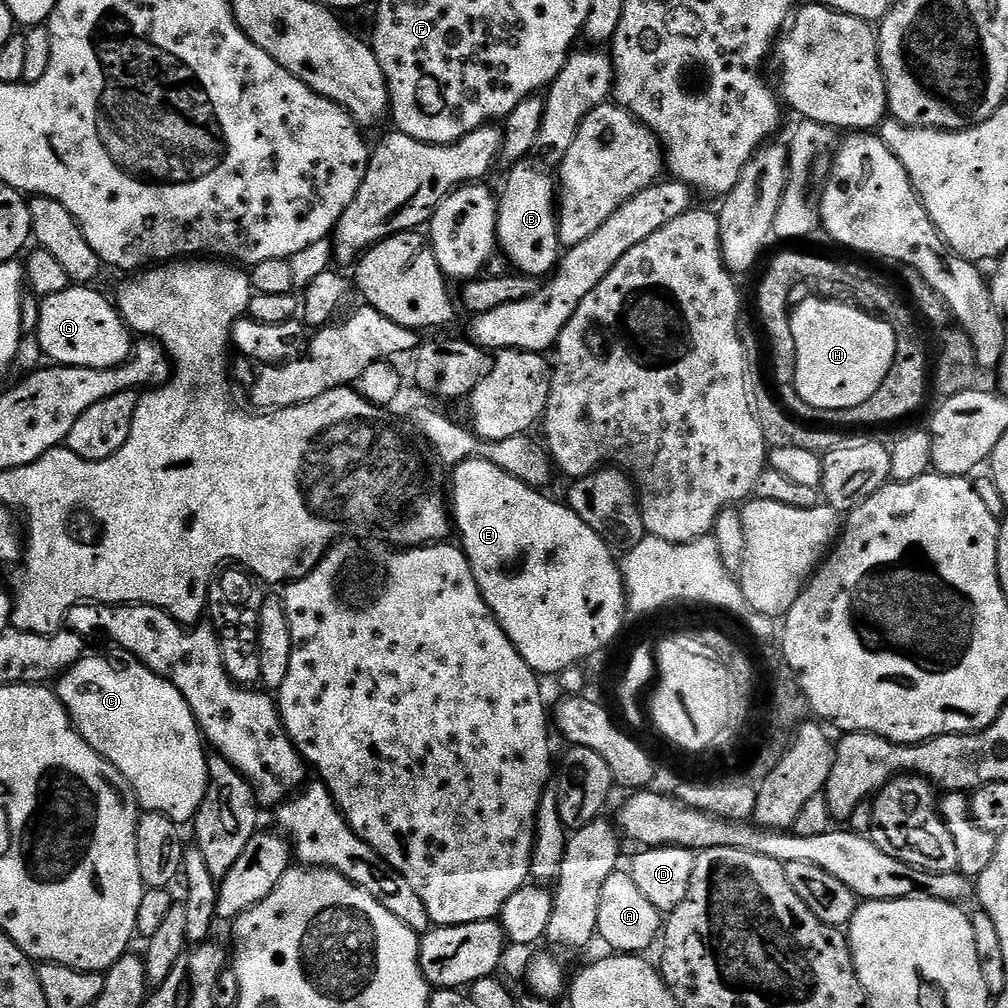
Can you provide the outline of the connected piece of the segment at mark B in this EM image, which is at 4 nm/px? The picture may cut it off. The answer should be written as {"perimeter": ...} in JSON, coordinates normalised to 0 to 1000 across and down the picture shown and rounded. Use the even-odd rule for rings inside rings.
{"perimeter":[[[521,157],[514,163],[507,164],[503,169],[504,180],[500,183],[500,191],[495,191],[494,201],[494,224],[492,225],[492,236],[497,251],[508,257],[508,262],[513,271],[522,274],[540,276],[551,267],[556,260],[558,243],[556,240],[556,229],[552,227],[554,217],[554,179],[540,167],[527,163],[527,158]]]}

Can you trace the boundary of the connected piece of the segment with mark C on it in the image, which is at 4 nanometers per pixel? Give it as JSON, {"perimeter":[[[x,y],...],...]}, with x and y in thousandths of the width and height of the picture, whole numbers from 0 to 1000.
{"perimeter":[[[84,649],[59,672],[58,678],[55,680],[54,686],[63,698],[63,703],[67,706],[68,712],[71,714],[72,720],[81,728],[81,732],[85,732],[85,736],[93,744],[97,744],[97,748],[101,748],[101,752],[105,752],[110,758],[119,765],[125,772],[125,776],[130,780],[132,788],[135,790],[135,797],[143,806],[160,806],[162,810],[168,810],[170,813],[177,818],[186,818],[185,815],[193,814],[194,805],[200,800],[202,789],[206,783],[206,751],[207,747],[202,746],[204,743],[204,735],[194,718],[194,709],[188,704],[188,700],[185,696],[185,692],[181,692],[181,688],[175,682],[165,673],[161,673],[157,669],[153,669],[147,662],[140,659],[134,653],[122,653],[123,655],[106,655],[103,651],[90,651]]]}

